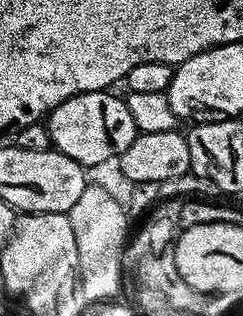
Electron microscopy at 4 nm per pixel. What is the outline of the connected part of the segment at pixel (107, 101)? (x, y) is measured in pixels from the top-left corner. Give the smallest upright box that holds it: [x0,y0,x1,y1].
[45,90,137,166]

